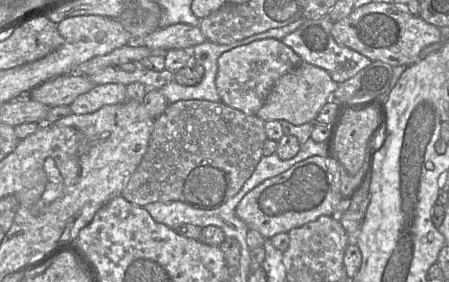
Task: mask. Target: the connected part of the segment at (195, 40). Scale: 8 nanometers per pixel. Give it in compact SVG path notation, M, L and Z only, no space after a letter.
M178 23L156 29L141 40L141 45L152 50L168 51L192 48L205 40L199 26Z

